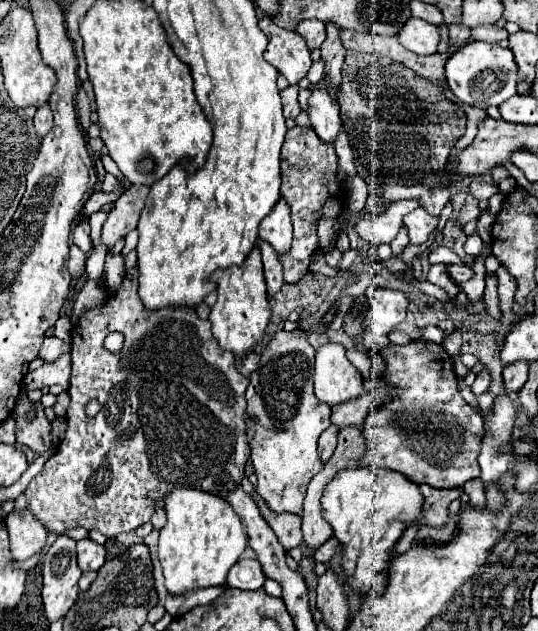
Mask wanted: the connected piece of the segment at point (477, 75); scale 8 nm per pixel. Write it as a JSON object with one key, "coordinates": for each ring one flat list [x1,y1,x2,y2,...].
{"coordinates":[[470,42,448,58,446,78,450,82,450,90,458,100,486,110,488,106,500,106,516,94,518,70,510,48,500,48,498,44,488,42]]}

